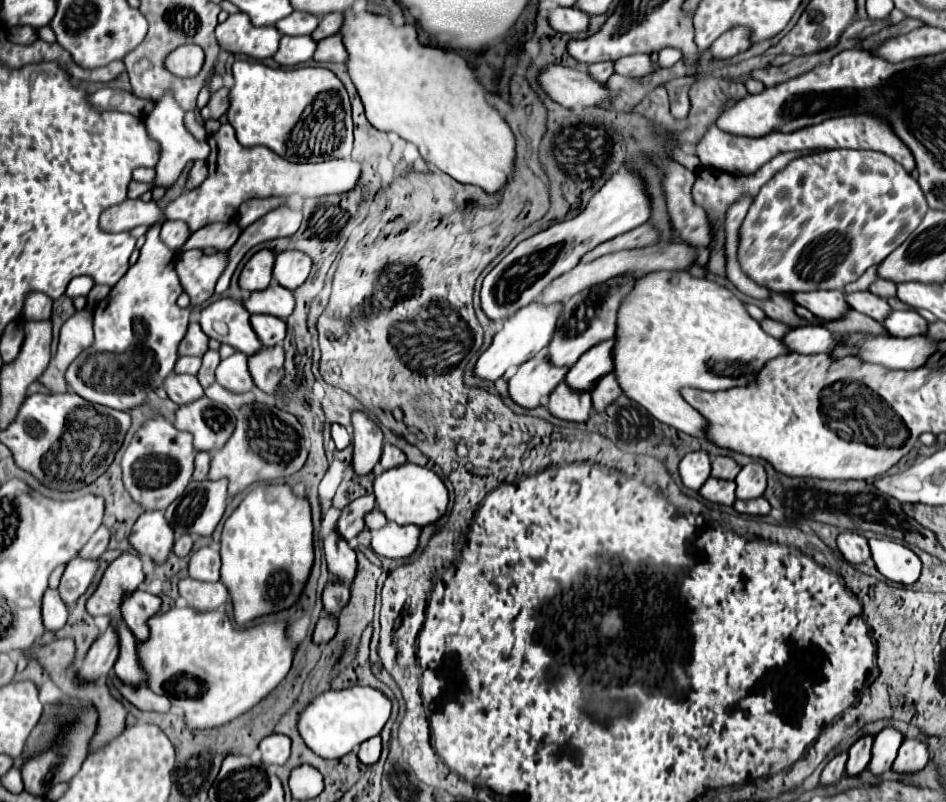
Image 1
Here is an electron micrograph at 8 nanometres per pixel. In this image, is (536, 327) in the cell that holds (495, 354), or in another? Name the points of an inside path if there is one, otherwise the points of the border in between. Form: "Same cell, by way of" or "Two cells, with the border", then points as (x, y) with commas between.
Same cell, by way of (516, 342)

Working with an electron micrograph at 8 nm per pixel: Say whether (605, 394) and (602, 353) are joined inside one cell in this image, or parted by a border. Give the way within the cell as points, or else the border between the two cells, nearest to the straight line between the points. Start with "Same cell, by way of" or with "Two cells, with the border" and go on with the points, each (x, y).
Two cells, with the border (590, 392), (592, 392), (595, 384), (598, 384), (602, 377), (613, 372)

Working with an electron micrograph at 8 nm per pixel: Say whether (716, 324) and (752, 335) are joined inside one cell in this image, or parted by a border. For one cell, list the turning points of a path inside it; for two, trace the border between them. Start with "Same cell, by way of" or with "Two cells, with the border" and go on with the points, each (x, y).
Same cell, by way of (734, 329)

